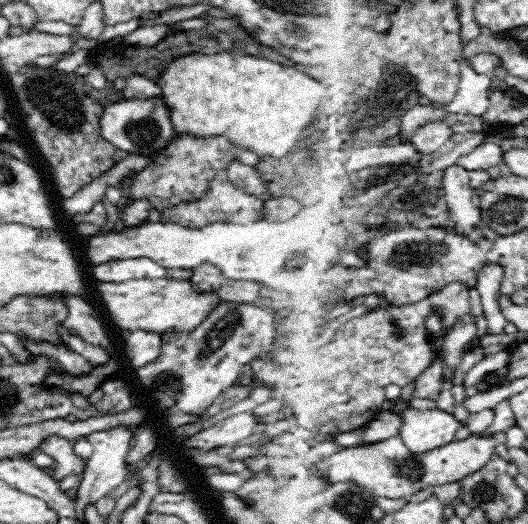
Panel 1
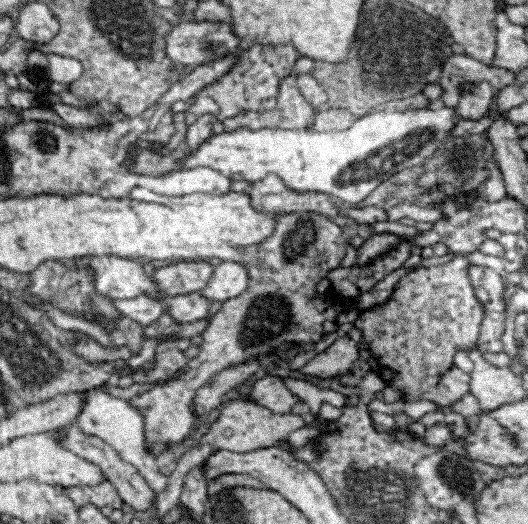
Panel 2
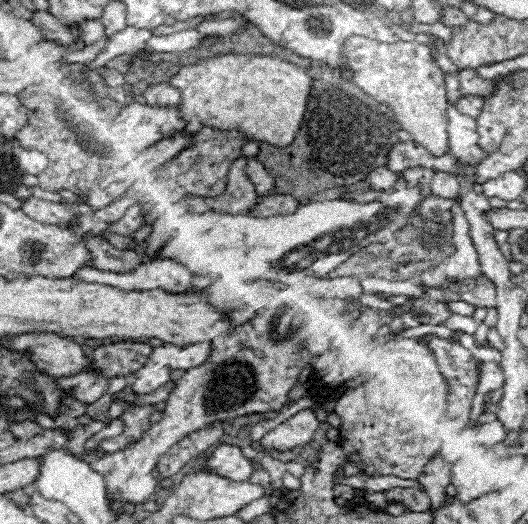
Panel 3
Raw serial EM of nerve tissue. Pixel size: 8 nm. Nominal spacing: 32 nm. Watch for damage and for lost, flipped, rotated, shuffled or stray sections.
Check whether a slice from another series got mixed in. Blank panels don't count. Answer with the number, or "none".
none

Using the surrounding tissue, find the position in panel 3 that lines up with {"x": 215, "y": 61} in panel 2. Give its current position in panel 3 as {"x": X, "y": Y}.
{"x": 164, "y": 143}

